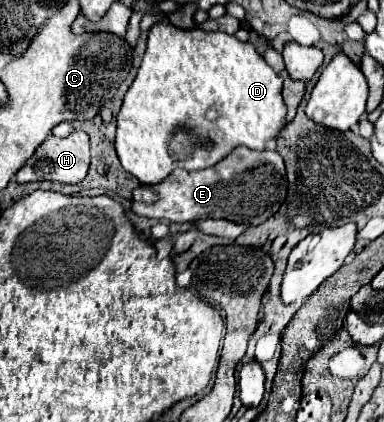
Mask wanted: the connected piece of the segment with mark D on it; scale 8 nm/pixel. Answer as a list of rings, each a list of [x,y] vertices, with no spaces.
[[[164,20],[150,28],[148,48],[138,76],[128,88],[116,118],[116,152],[124,170],[136,176],[142,184],[158,184],[176,168],[210,168],[242,144],[252,150],[264,150],[266,142],[276,138],[286,126],[282,78],[264,62],[252,44],[240,42],[236,36],[204,32],[200,28],[178,30]]]

